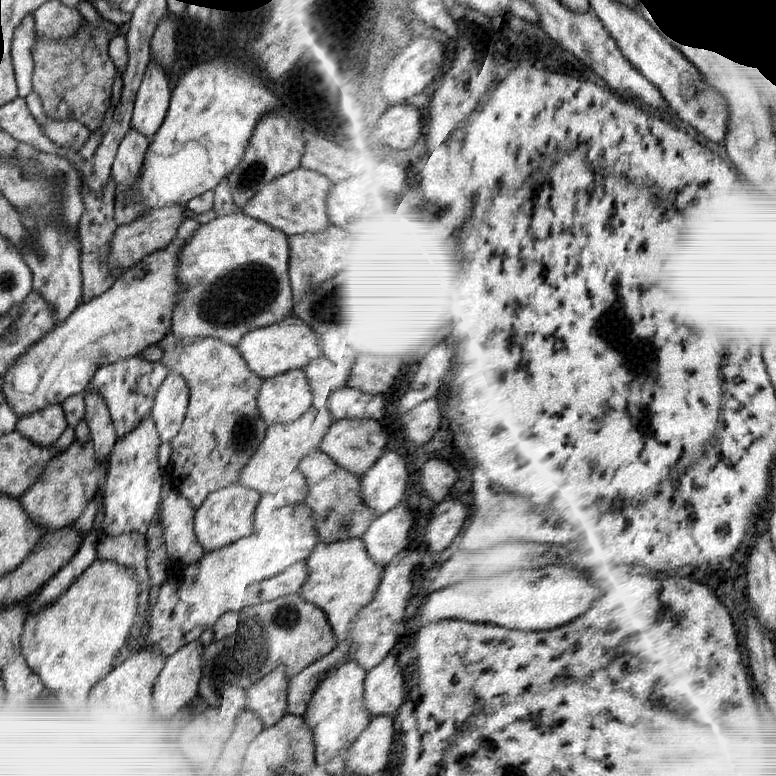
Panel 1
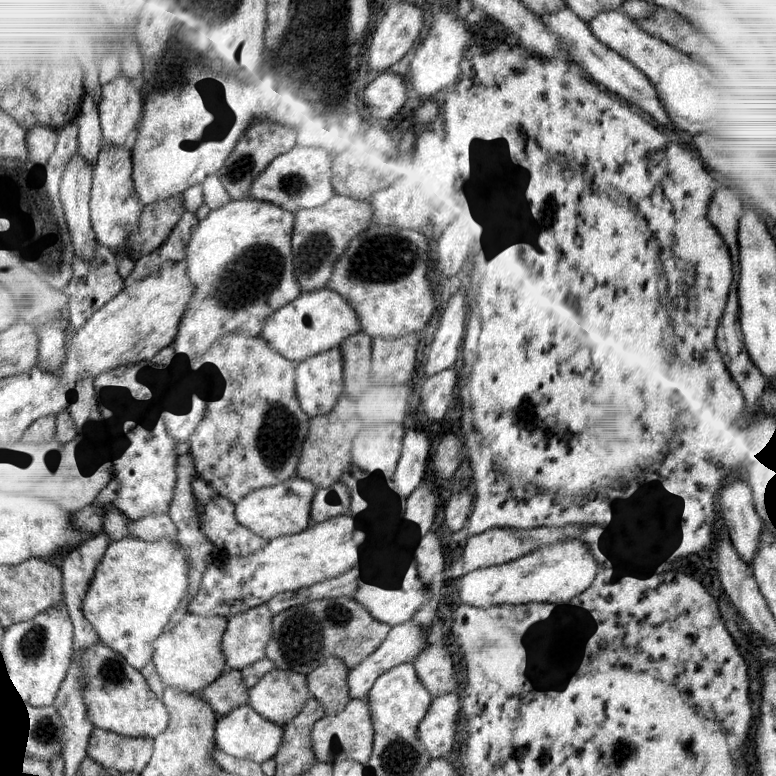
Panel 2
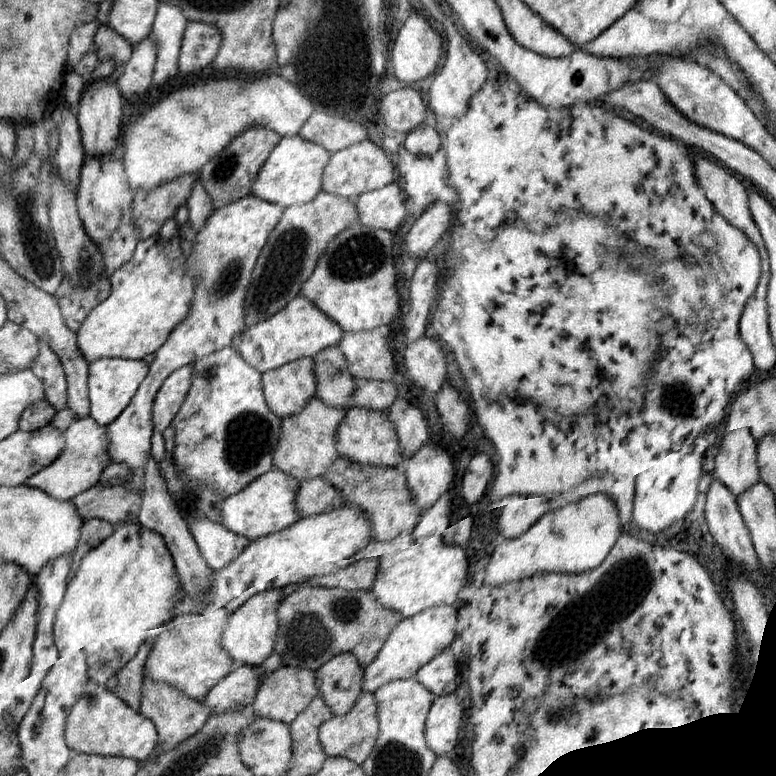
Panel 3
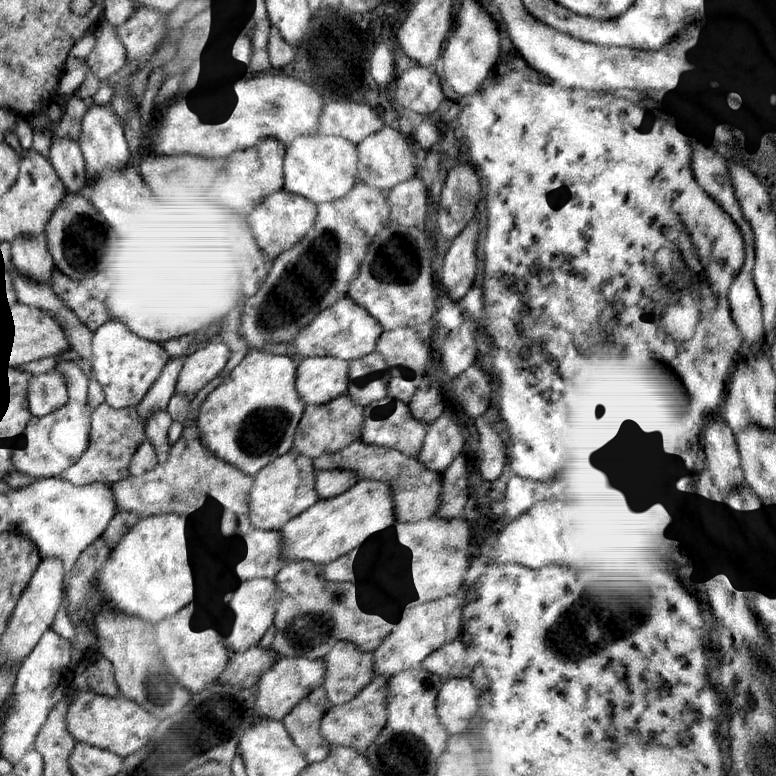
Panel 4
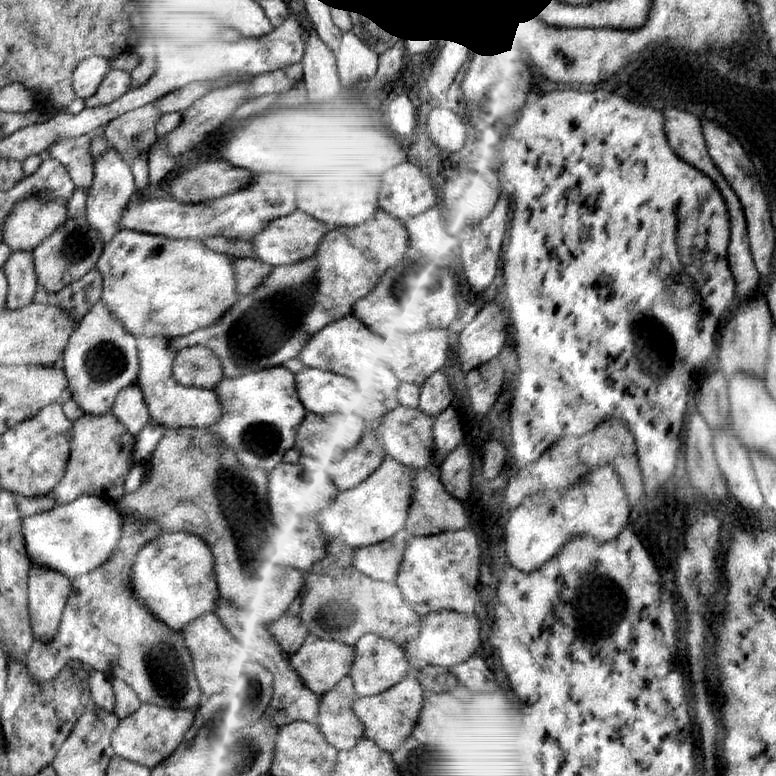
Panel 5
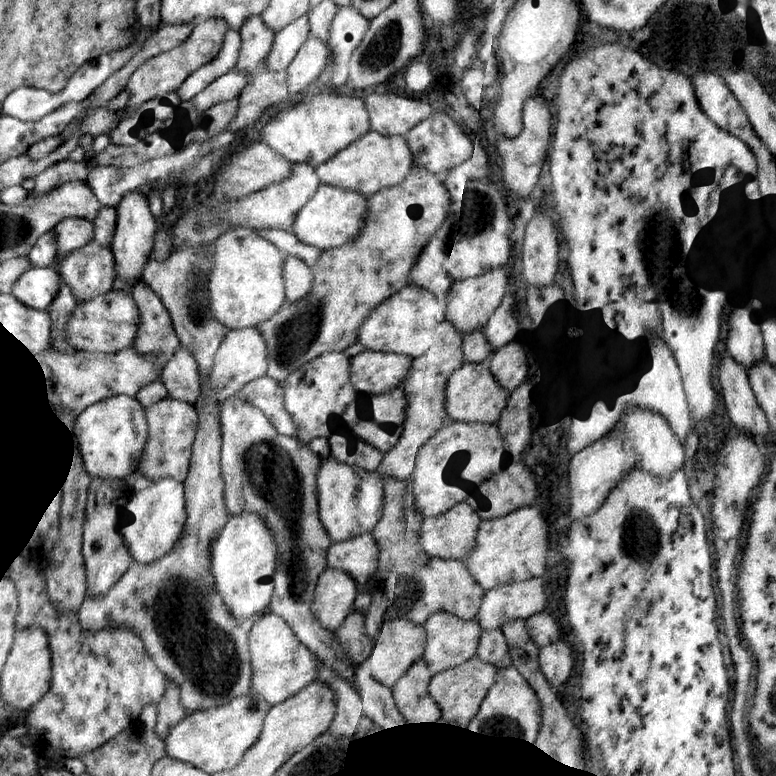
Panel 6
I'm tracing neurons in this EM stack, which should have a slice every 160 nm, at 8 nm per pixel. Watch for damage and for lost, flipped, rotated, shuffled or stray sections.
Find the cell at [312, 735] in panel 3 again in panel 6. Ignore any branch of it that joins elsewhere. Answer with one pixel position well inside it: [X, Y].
[412, 695]

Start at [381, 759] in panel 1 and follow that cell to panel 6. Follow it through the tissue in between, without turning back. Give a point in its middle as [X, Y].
[554, 659]

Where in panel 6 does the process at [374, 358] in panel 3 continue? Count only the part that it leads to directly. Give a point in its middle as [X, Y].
[472, 303]

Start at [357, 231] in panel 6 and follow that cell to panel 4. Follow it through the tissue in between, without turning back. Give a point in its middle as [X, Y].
[278, 226]

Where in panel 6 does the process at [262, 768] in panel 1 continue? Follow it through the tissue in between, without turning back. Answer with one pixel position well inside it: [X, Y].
[461, 691]

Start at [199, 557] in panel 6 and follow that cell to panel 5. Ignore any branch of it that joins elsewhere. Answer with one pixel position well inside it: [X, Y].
[105, 626]

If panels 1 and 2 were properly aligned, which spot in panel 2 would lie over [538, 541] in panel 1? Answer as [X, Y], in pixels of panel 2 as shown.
[522, 535]

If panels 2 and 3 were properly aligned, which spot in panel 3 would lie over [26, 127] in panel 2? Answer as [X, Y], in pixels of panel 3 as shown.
[6, 114]

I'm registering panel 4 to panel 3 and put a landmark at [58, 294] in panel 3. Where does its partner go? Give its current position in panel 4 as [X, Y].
[59, 270]

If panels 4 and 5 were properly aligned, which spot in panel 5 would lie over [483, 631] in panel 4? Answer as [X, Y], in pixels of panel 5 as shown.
[493, 647]

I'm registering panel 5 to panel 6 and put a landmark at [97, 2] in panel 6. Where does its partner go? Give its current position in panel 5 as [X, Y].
[98, 4]

